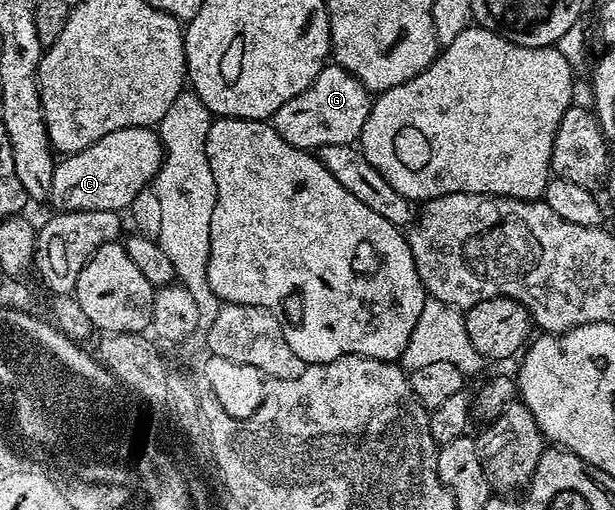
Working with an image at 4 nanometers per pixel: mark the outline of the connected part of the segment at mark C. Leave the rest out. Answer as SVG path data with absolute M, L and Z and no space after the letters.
M123 127L103 135L91 147L62 156L53 170L52 196L62 201L68 212L128 210L132 201L147 188L160 171L165 149L158 134L149 127Z

